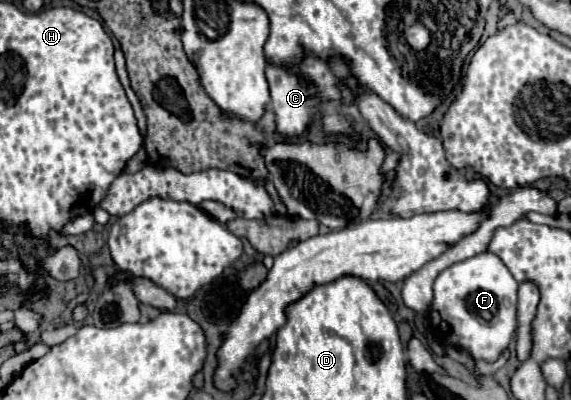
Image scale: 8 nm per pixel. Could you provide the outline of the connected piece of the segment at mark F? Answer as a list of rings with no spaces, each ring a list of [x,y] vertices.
[[[482,252],[442,270],[434,280],[434,302],[430,306],[430,322],[440,336],[472,354],[494,362],[504,348],[508,348],[518,322],[516,322],[516,294],[518,282],[506,270],[504,262],[492,254]]]

